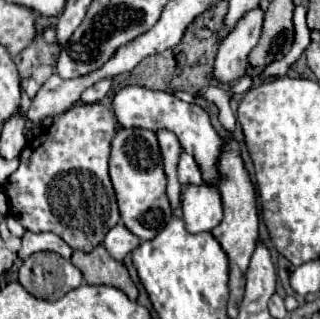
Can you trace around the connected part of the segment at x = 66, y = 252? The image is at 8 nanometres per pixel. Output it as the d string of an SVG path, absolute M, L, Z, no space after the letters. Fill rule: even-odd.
M27 231L23 235L23 245L21 245L17 255L21 259L27 259L29 255L39 253L39 251L53 251L53 253L59 253L63 259L71 259L71 253L73 253L73 249L55 233L33 233L33 231Z

